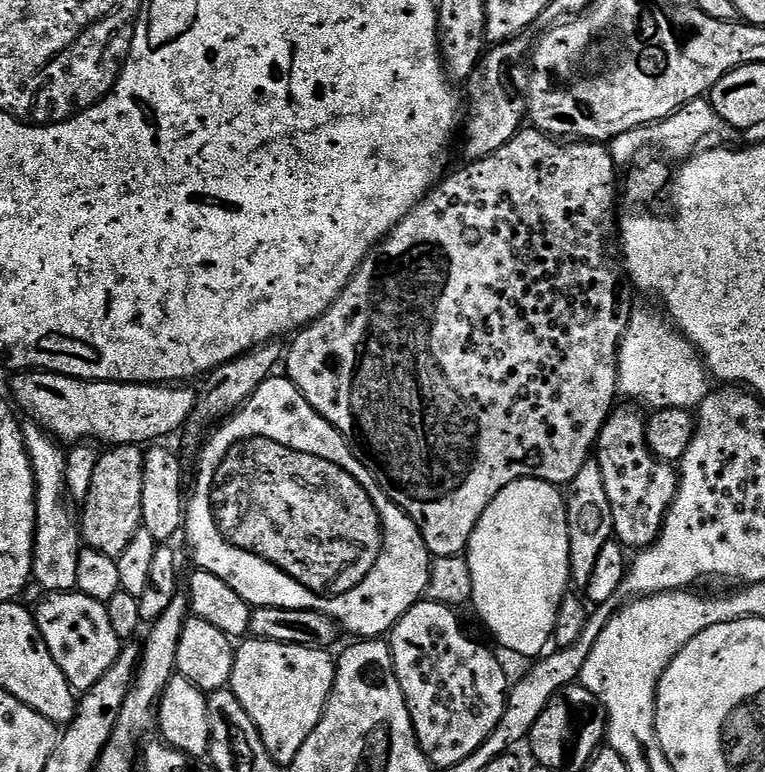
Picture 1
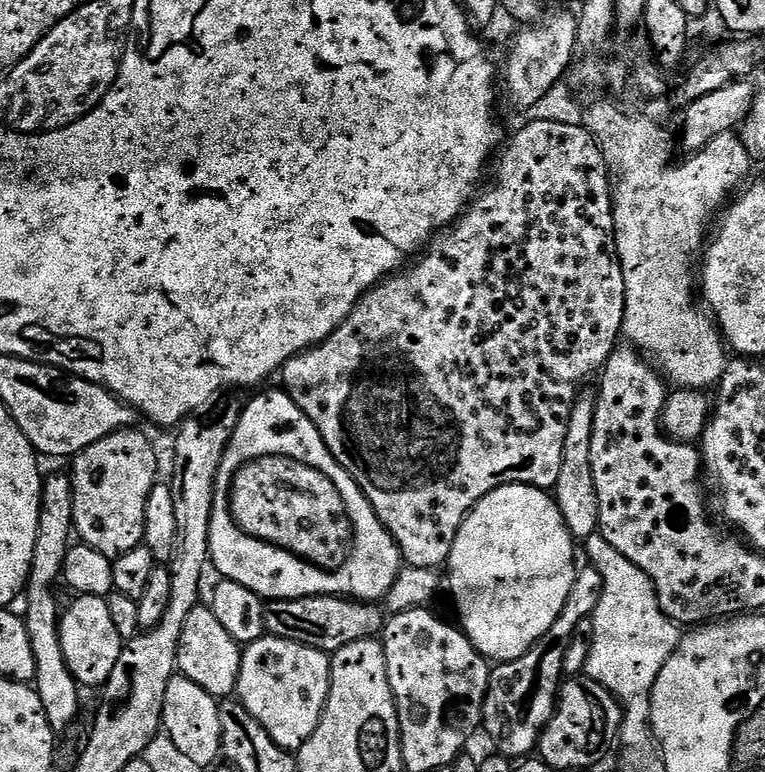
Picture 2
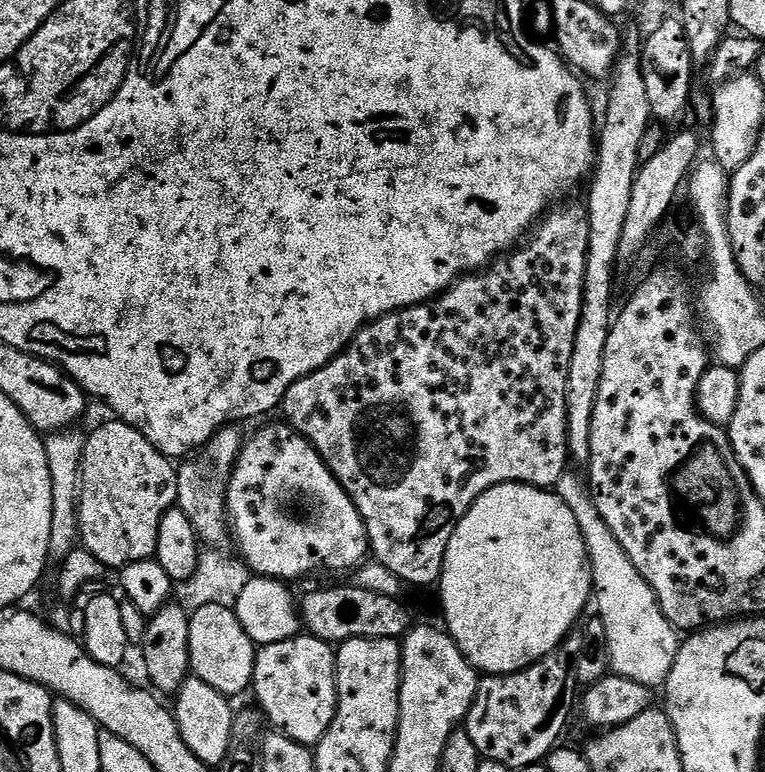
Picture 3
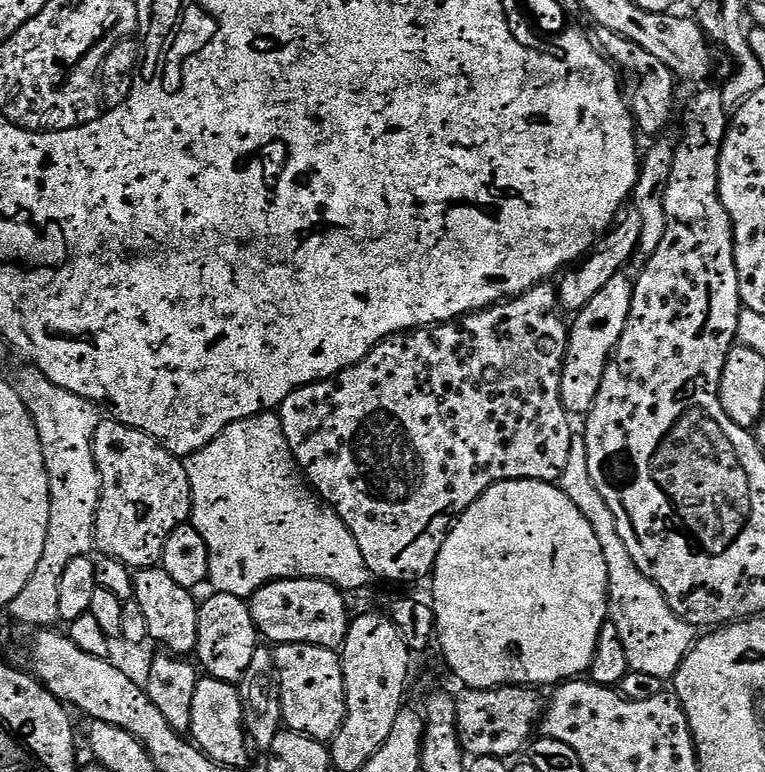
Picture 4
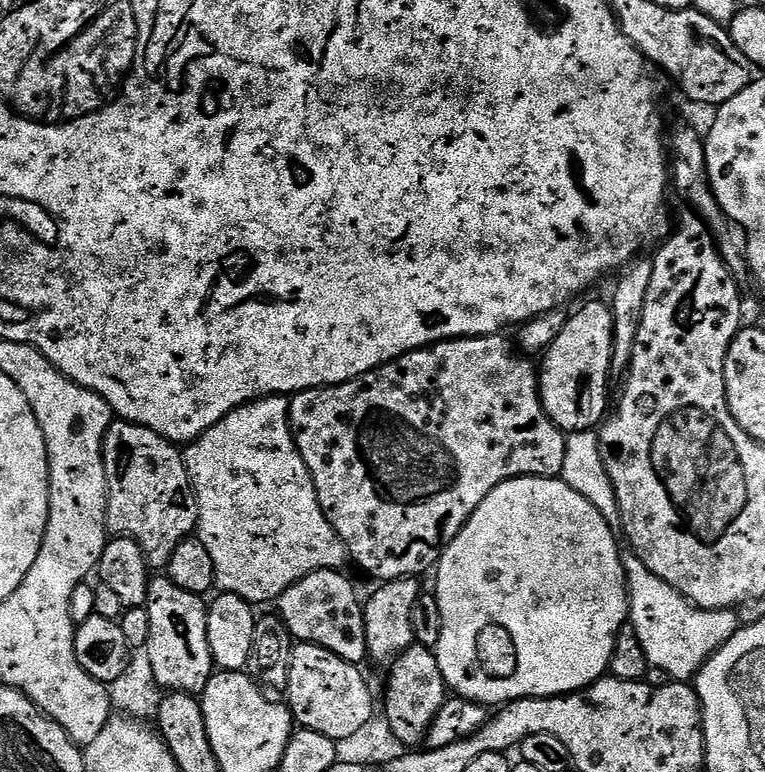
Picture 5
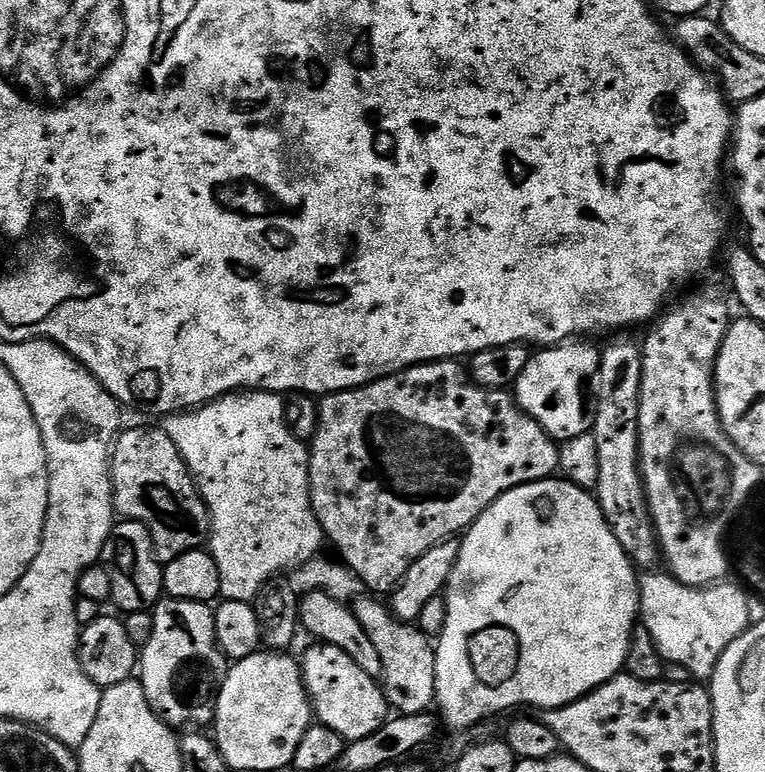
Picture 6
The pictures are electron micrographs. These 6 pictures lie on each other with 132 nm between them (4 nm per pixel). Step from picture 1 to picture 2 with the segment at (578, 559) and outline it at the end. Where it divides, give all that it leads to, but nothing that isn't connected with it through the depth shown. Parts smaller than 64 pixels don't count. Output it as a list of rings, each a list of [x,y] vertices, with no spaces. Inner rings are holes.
[[[595,395],[577,396],[576,405],[570,414],[570,426],[566,428],[566,450],[562,454],[562,474],[558,474],[558,482],[554,489],[556,505],[560,507],[568,533],[576,542],[587,542],[591,536],[597,535],[600,527],[598,490],[594,490],[594,470],[590,466],[590,442],[594,438],[595,413]]]

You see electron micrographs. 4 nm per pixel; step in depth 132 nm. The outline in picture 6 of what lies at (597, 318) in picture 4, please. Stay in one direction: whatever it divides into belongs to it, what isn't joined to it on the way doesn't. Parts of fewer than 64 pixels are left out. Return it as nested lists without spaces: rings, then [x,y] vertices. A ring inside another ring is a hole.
[[[570,340],[535,351],[512,386],[516,404],[528,416],[534,417],[557,442],[591,431],[586,396],[588,400],[588,385],[599,367],[601,351],[588,343],[586,340]]]

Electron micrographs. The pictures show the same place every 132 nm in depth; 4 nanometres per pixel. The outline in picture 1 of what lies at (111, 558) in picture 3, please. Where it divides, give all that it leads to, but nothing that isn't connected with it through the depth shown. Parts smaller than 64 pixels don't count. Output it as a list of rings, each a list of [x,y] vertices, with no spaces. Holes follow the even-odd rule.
[[[117,444],[100,452],[90,494],[82,501],[84,513],[78,516],[83,543],[94,551],[118,557],[140,527],[142,518],[142,470],[144,452],[134,444]]]

